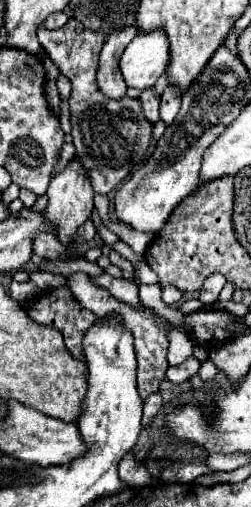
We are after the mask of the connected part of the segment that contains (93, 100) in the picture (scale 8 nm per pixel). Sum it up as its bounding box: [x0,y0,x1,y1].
[38,19,152,195]

